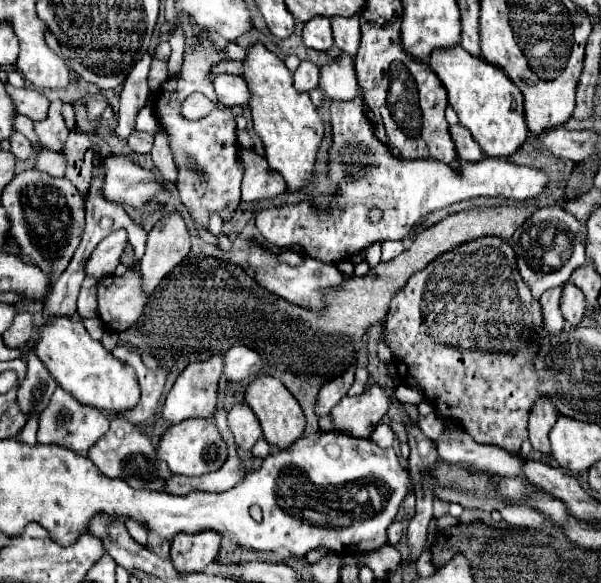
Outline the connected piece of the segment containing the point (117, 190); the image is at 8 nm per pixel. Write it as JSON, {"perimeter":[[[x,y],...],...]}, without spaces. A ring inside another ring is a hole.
{"perimeter":[[[103,157],[97,165],[97,169],[101,169],[103,173],[103,195],[105,195],[105,201],[113,201],[117,205],[131,205],[131,207],[141,207],[145,205],[149,199],[155,197],[155,191],[157,191],[157,185],[159,185],[159,179],[149,173],[147,169],[135,165],[133,161],[129,161],[127,157]]]}

